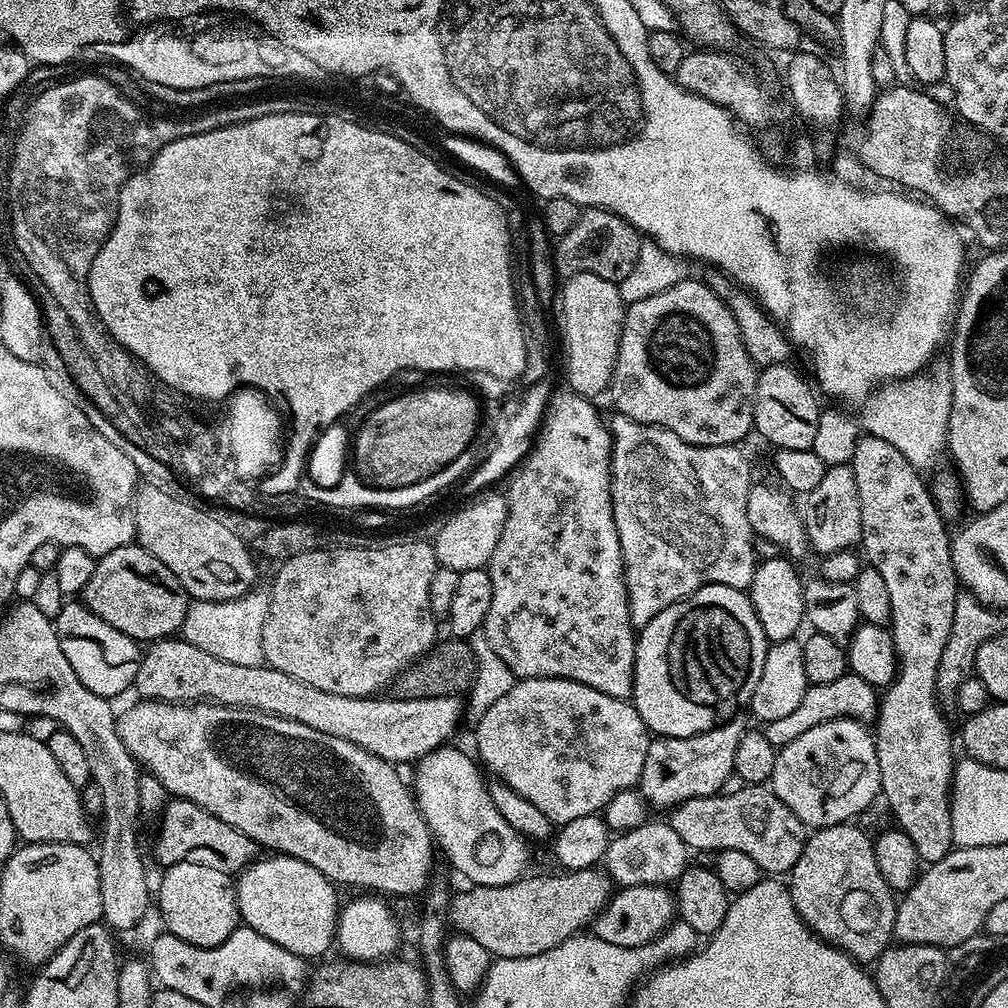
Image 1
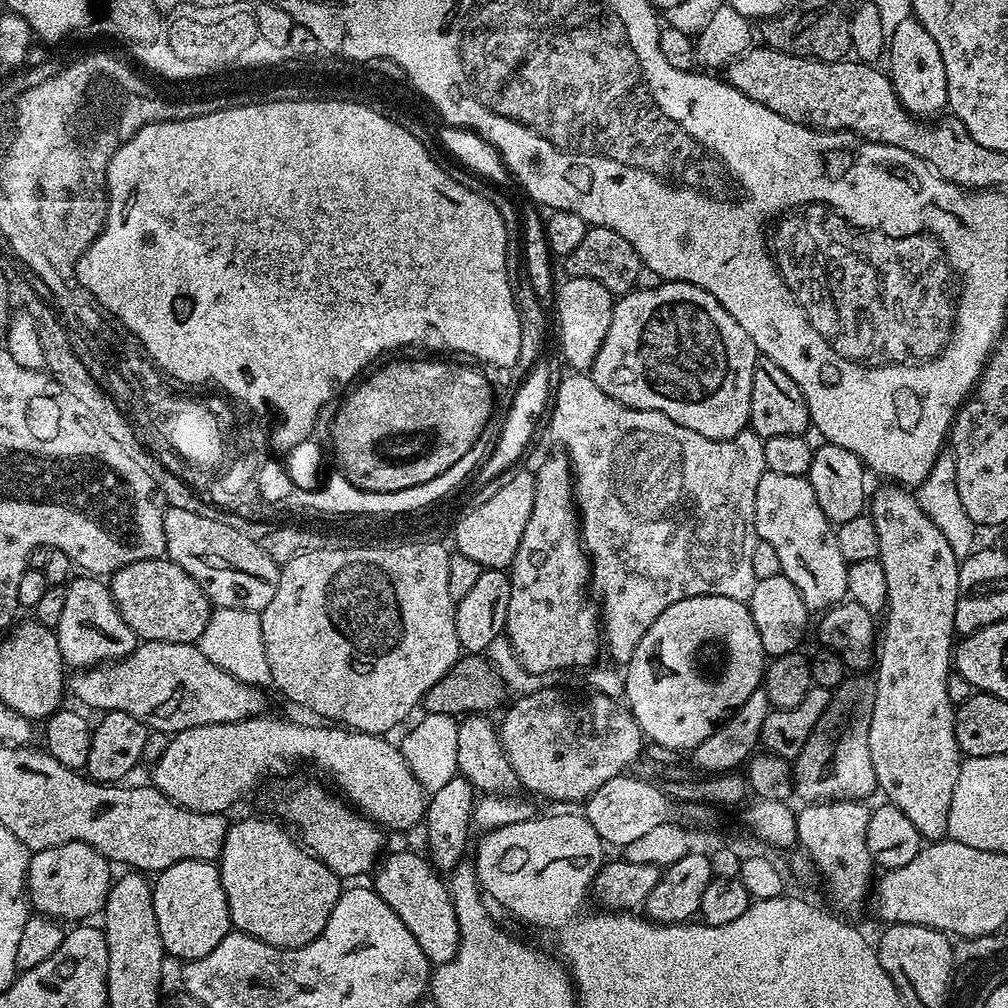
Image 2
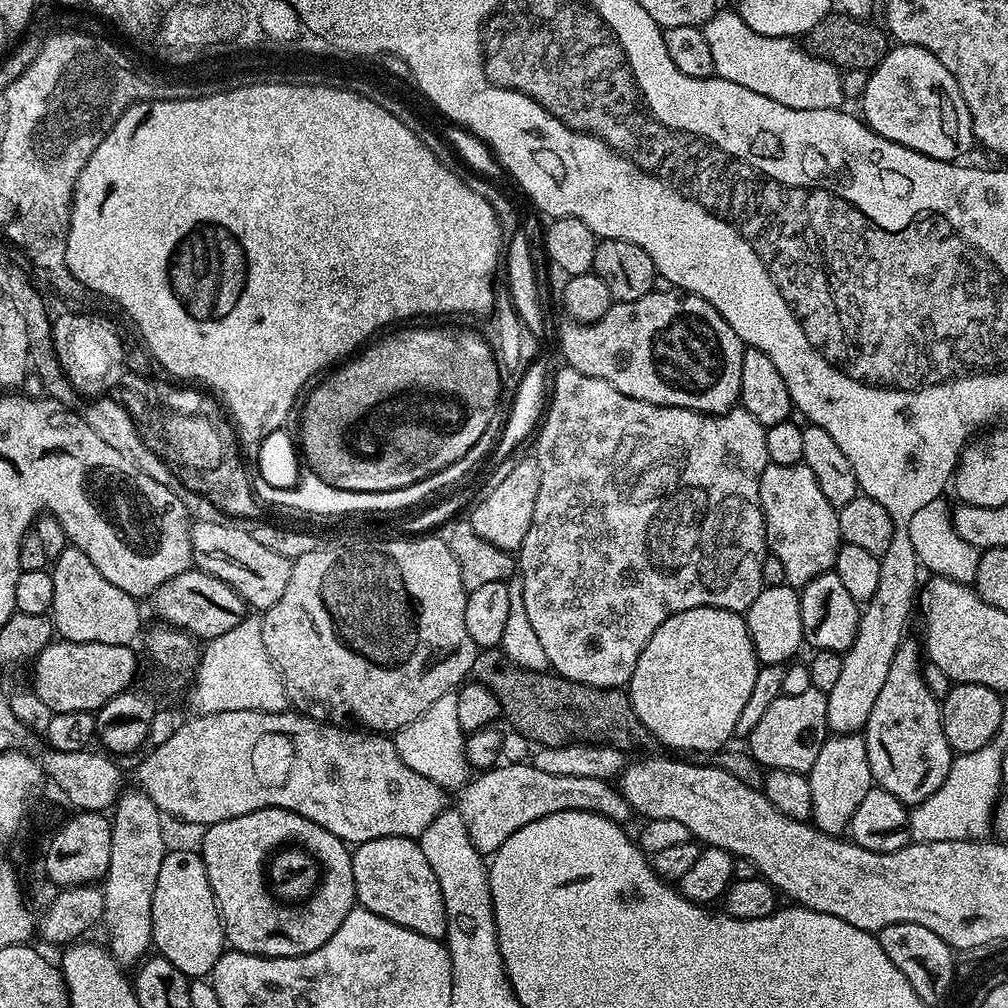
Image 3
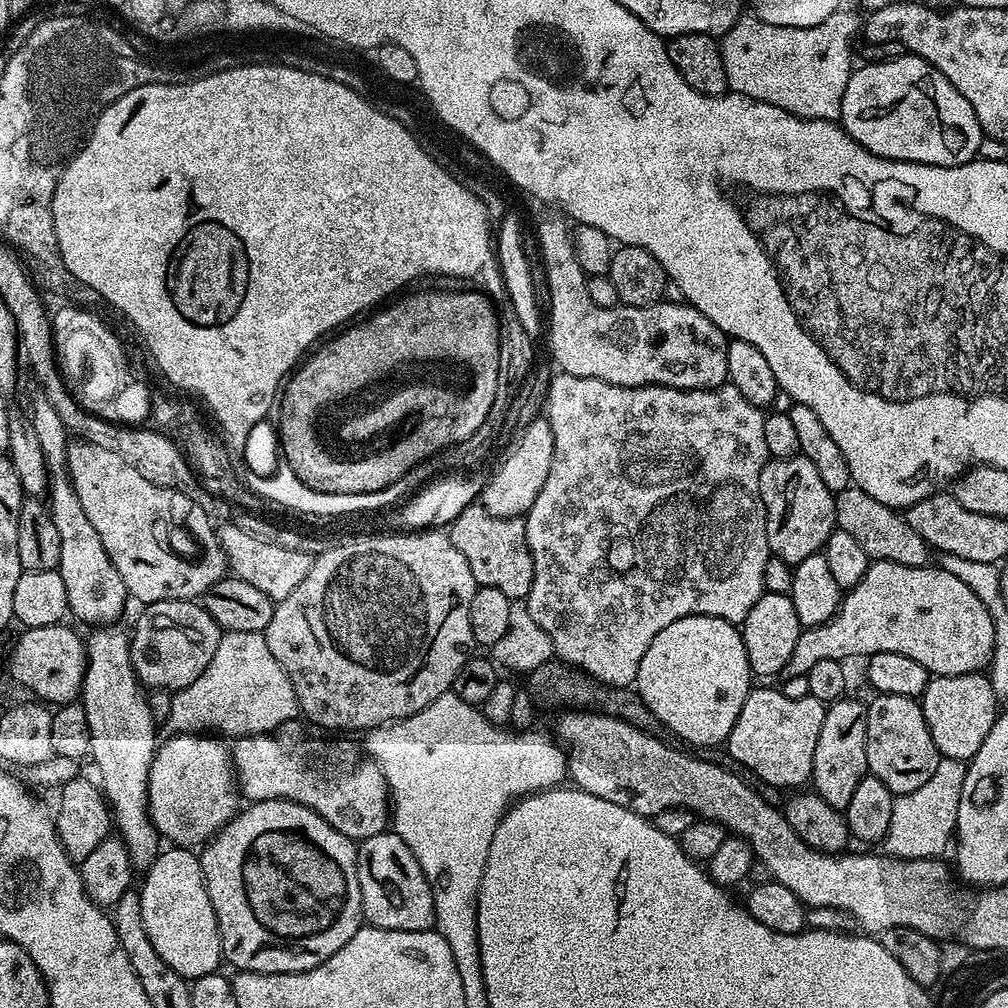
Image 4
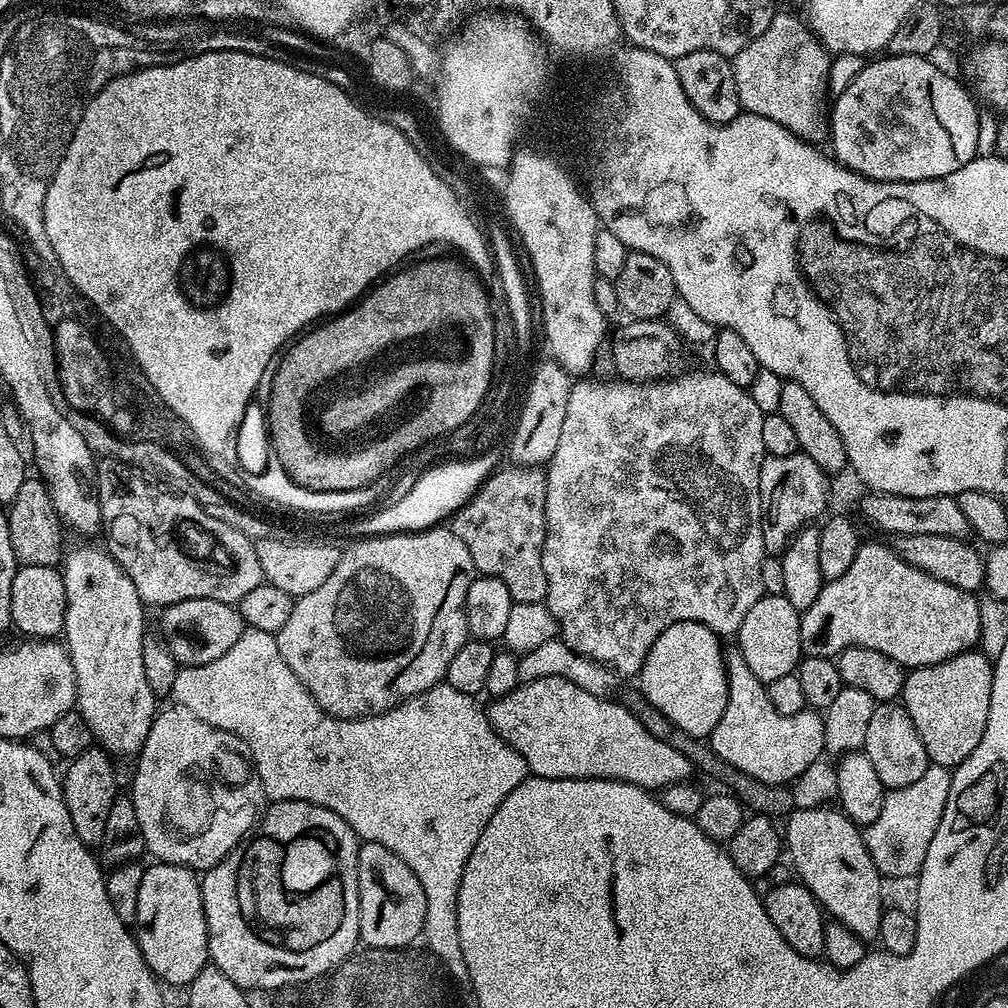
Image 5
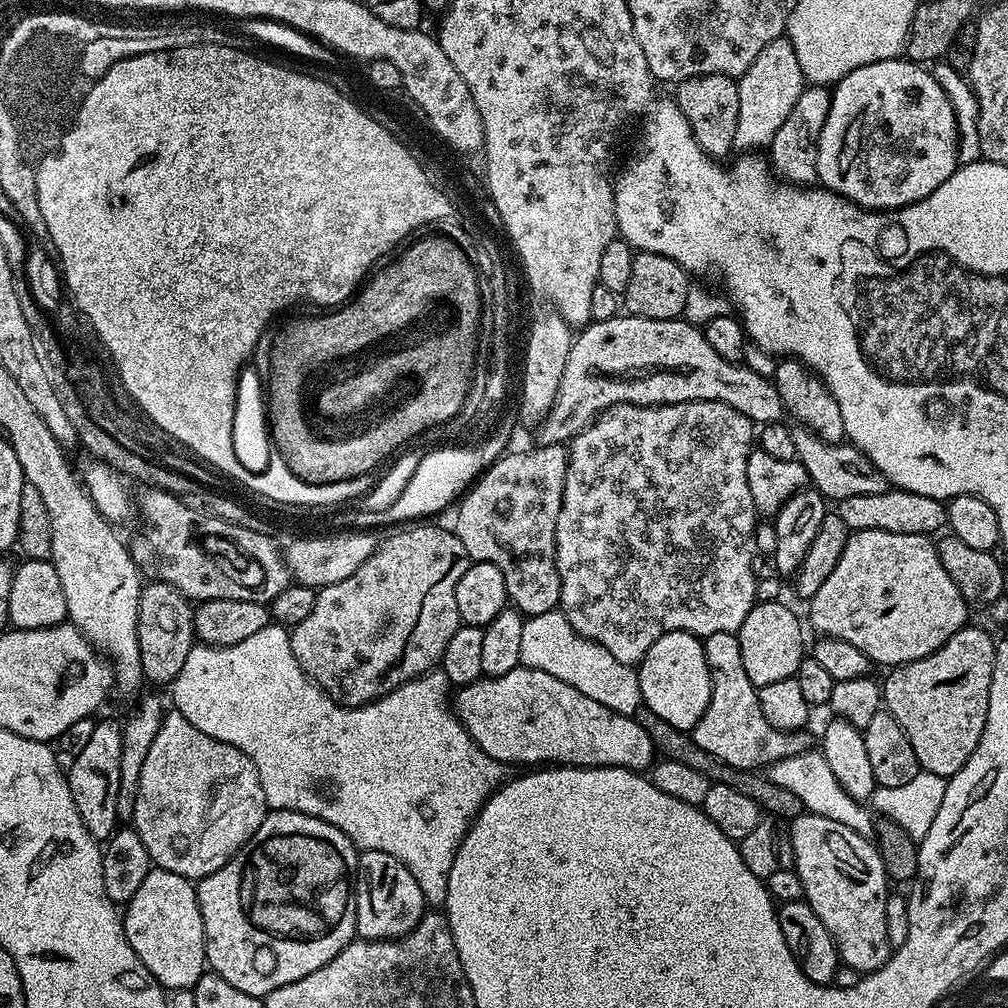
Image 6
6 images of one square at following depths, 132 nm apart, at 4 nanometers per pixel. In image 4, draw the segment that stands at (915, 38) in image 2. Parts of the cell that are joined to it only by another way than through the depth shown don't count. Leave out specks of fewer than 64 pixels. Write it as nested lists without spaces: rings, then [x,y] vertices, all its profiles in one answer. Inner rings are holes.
[[[903,54],[897,60],[884,60],[881,64],[857,67],[852,73],[850,91],[842,94],[842,110],[839,123],[854,142],[858,142],[875,156],[887,160],[909,160],[934,166],[962,166],[977,159],[982,141],[980,123],[966,98],[954,90],[954,86],[939,70],[921,56]]]

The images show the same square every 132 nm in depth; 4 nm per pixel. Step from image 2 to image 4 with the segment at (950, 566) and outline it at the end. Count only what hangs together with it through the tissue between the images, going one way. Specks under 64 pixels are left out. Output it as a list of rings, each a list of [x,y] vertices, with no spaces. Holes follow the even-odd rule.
[[[876,694],[867,701],[868,717],[866,718],[866,762],[868,771],[877,776],[896,796],[910,794],[910,790],[918,790],[938,770],[938,762],[942,759],[938,746],[934,746],[934,738],[930,738],[930,730],[926,726],[924,709],[921,701],[914,696],[902,694]]]

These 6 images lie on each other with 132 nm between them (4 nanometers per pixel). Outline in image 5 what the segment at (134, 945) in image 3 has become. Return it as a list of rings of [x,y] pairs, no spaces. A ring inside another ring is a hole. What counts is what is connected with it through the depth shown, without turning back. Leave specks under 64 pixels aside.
[[[80,542],[77,548],[69,547],[62,561],[66,586],[66,618],[64,619],[63,643],[72,659],[76,675],[75,707],[86,718],[95,743],[113,757],[135,757],[143,750],[152,720],[158,713],[158,697],[146,682],[143,665],[144,611],[146,605],[140,599],[134,582],[112,559],[112,553],[103,547],[95,548],[92,542]]]

